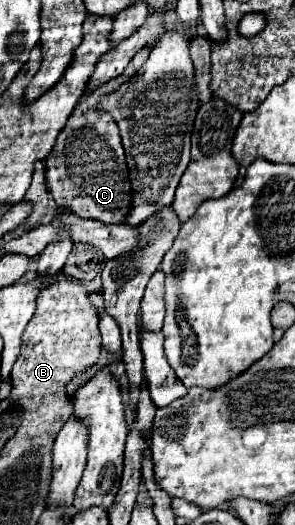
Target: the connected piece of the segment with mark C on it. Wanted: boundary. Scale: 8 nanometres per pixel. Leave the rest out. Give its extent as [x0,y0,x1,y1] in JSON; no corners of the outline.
[45,47,149,223]

